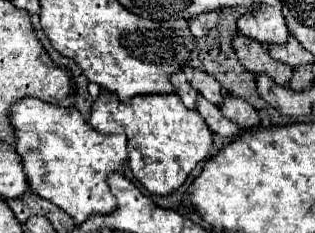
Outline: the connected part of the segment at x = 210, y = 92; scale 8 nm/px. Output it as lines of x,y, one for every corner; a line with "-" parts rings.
194,71
194,79
192,79
190,83
192,83
192,87
194,87
196,91
200,91
200,95
206,97
210,103
220,105
220,103
224,101
224,93
222,93
220,83
218,83
214,77
210,77
208,73
204,73
204,71

